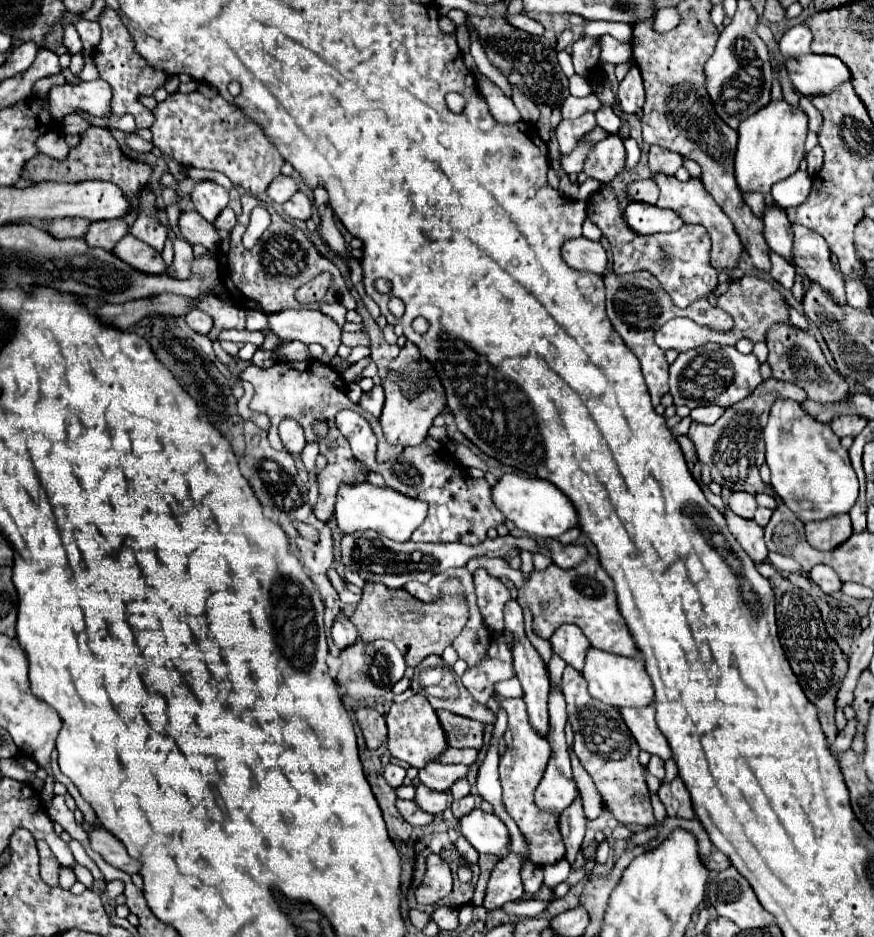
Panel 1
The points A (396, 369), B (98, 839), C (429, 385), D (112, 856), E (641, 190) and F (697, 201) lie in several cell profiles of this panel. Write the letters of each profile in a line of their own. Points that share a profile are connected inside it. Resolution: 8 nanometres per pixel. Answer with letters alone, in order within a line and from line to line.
A C
B D
E
F

